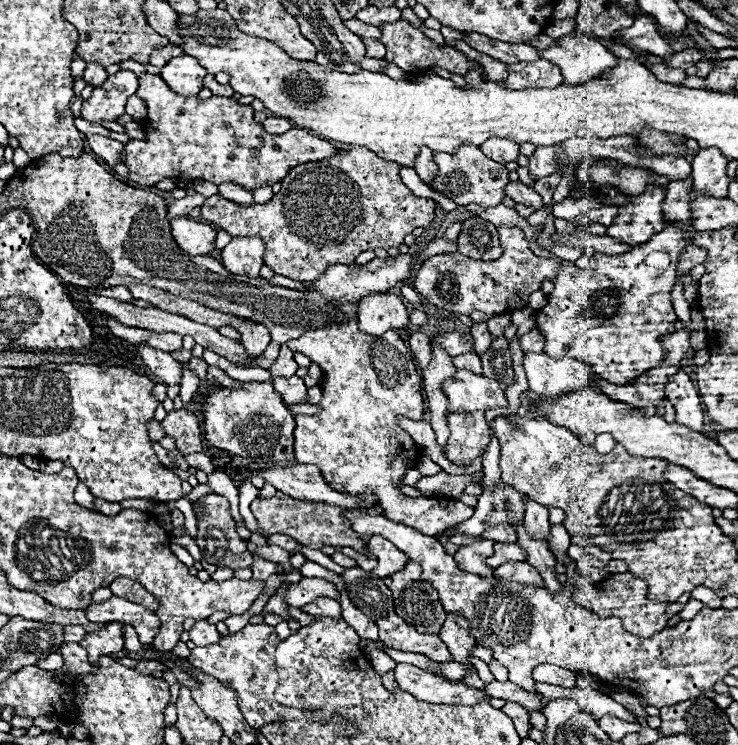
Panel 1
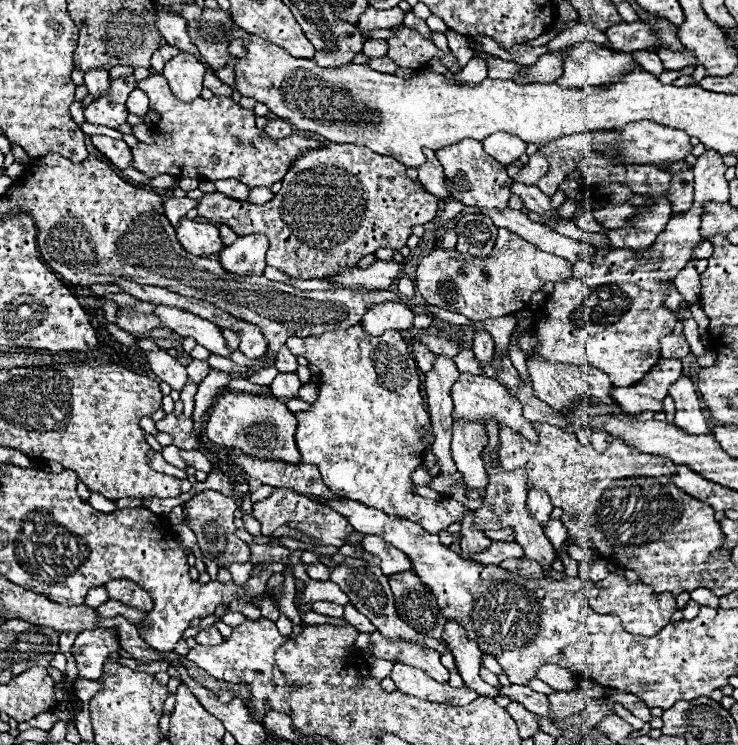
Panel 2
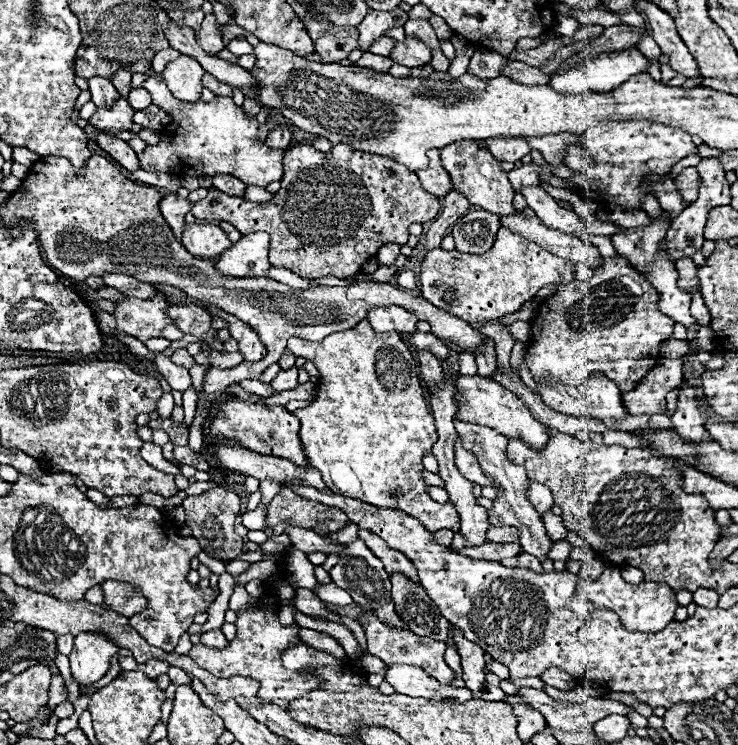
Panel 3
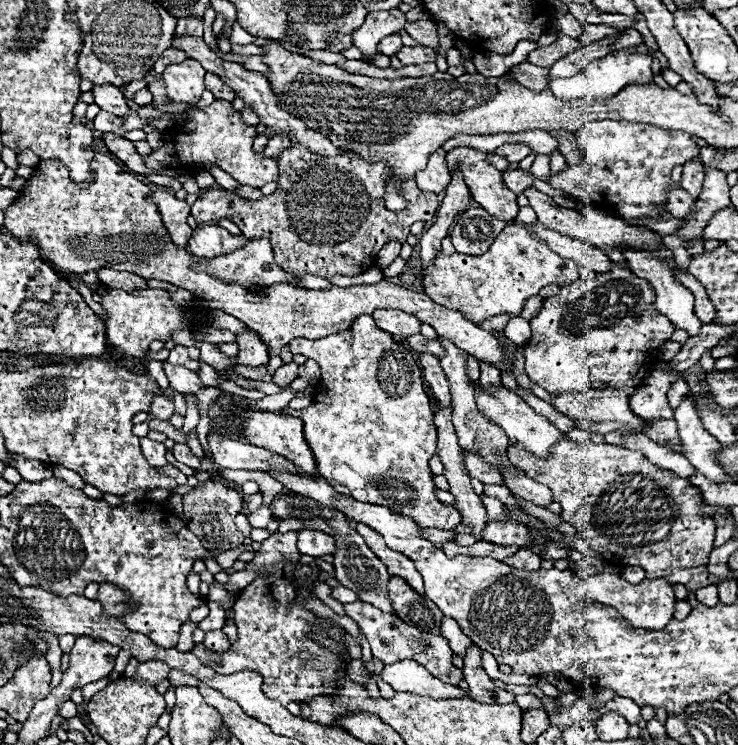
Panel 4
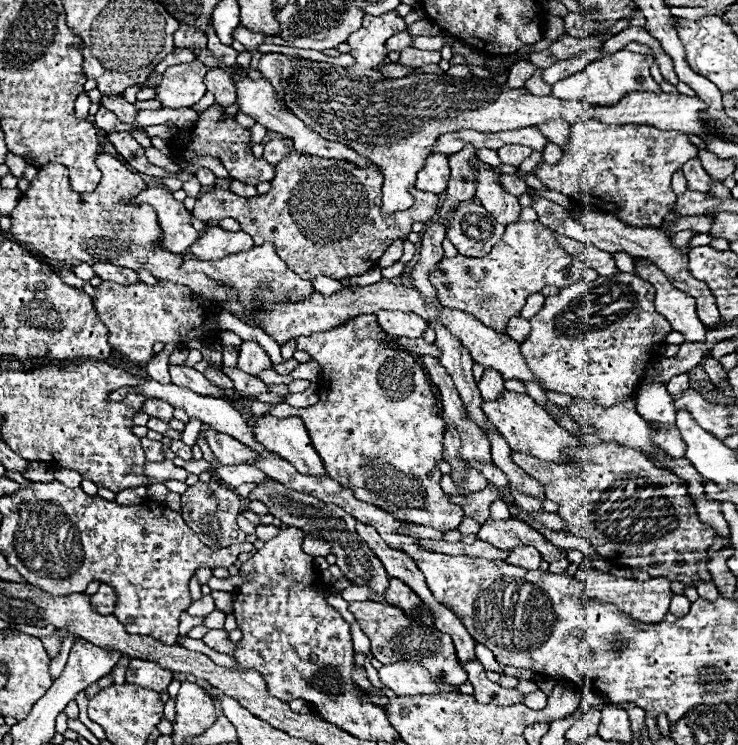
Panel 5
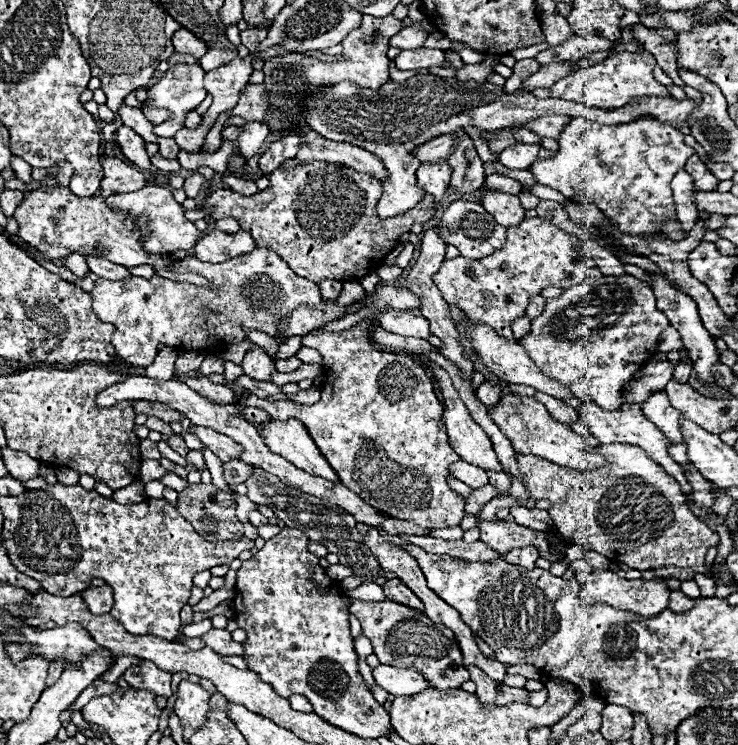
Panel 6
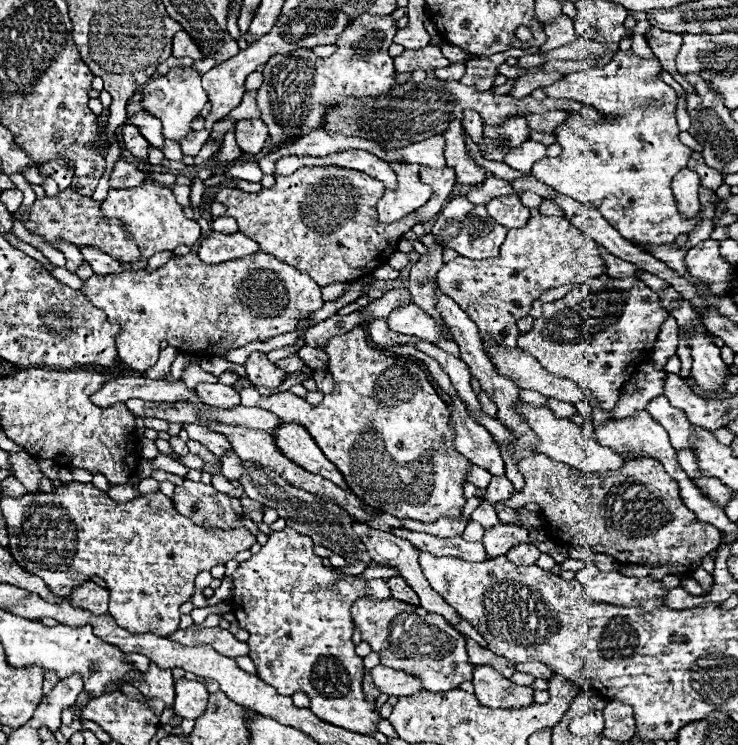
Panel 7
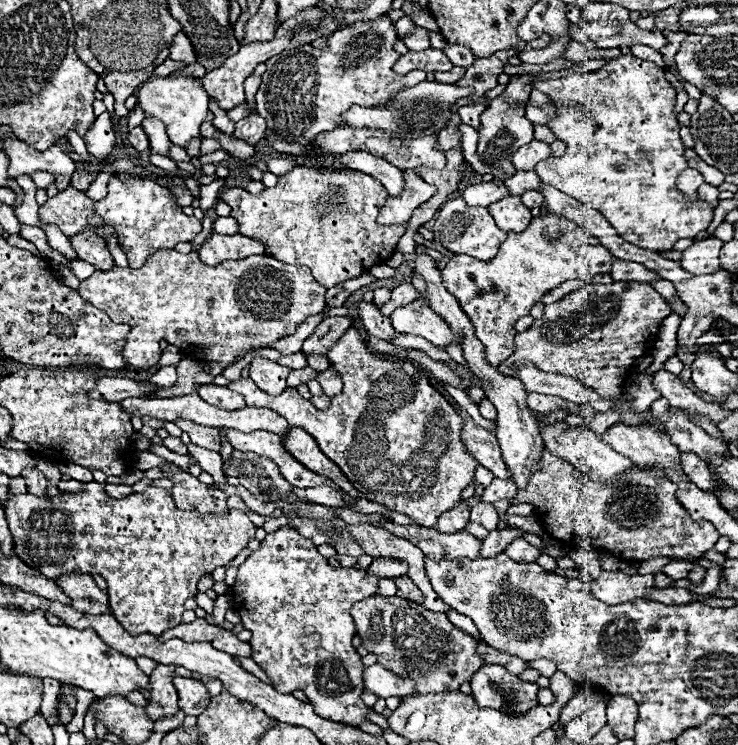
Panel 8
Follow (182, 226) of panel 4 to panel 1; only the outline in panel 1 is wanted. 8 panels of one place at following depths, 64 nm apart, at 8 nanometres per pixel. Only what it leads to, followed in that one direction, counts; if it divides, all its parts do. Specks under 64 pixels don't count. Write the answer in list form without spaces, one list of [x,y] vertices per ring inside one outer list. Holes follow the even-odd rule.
[[[196,194],[196,196],[186,196],[182,200],[174,200],[170,206],[168,206],[168,218],[176,218],[176,216],[186,216],[192,208],[196,206],[202,206],[206,198]]]

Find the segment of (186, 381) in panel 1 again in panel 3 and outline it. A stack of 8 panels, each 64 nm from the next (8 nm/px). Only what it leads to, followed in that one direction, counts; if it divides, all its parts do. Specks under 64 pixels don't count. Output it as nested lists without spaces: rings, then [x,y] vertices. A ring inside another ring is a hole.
[[[194,388],[192,390],[186,390],[182,394],[182,402],[184,402],[184,414],[186,414],[184,422],[186,422],[186,426],[190,426],[194,422],[194,416],[196,416],[196,402],[198,402],[196,390]]]

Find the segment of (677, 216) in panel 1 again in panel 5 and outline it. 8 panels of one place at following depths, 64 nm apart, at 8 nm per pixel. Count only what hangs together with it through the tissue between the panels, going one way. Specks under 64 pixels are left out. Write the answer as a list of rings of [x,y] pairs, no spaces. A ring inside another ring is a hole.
[[[692,158],[690,162],[686,162],[682,166],[682,172],[684,172],[686,180],[688,180],[690,190],[696,190],[696,192],[708,192],[710,190],[712,178],[706,174],[706,170],[702,168],[698,158]]]

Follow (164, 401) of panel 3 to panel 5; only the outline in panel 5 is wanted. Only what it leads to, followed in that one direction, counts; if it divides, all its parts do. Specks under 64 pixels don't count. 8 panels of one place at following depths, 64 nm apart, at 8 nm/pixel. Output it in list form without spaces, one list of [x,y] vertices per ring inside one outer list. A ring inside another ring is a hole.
[[[146,400],[142,404],[142,412],[154,418],[162,418],[164,422],[170,422],[174,418],[174,408],[162,400]]]

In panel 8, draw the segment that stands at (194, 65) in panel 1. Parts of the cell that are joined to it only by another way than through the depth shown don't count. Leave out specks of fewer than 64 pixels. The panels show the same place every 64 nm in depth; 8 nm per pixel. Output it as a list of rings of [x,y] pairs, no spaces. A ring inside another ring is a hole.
[[[190,76],[154,78],[144,86],[140,86],[138,104],[148,118],[158,118],[160,122],[166,124],[172,144],[186,146],[190,140],[200,138],[200,126],[208,114],[208,94],[198,78],[190,78]]]

